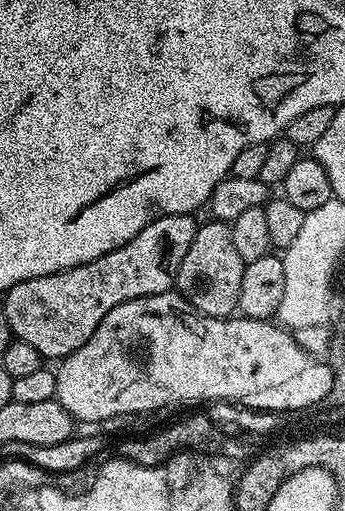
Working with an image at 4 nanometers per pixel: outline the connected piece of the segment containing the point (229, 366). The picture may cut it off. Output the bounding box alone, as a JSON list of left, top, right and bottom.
[55,293,300,423]

